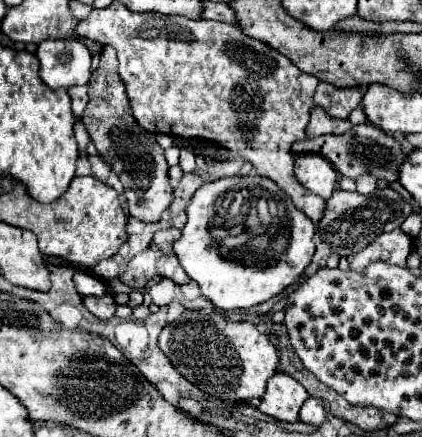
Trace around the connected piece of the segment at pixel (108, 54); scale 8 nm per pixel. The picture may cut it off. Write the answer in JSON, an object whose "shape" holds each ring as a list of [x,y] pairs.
{"shape":[[[105,46],[99,68],[93,72],[89,82],[89,104],[85,108],[83,124],[99,154],[123,182],[129,214],[141,222],[159,222],[173,198],[173,188],[169,186],[167,174],[169,166],[163,156],[163,148],[155,142],[155,134],[143,130],[129,112],[131,104],[125,94],[125,84],[117,74],[115,50]]]}

